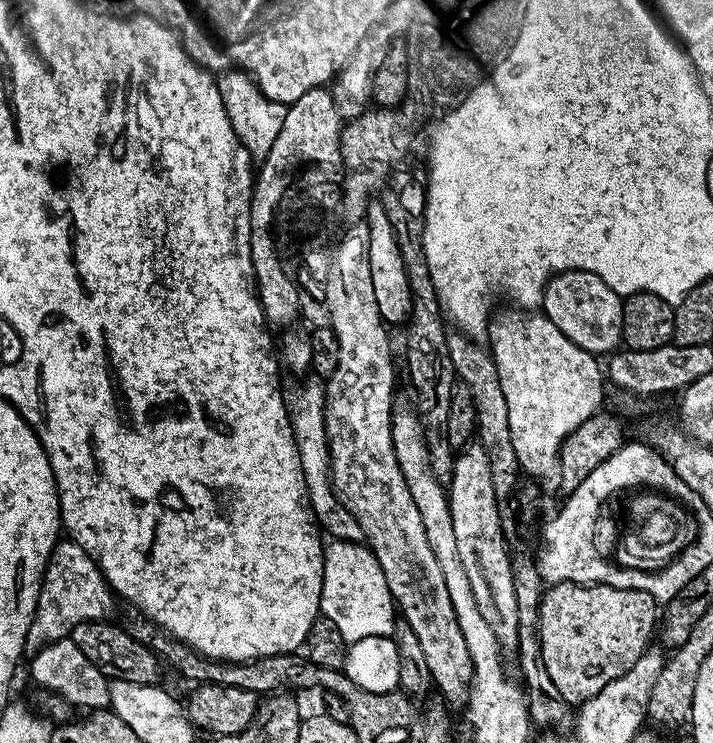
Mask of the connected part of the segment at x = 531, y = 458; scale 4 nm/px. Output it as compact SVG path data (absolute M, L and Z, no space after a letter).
M524 310L511 311L497 311L491 317L487 331L492 336L490 351L496 364L498 382L502 382L502 394L506 394L506 410L510 414L510 438L514 441L514 454L518 454L521 469L527 475L529 472L536 480L552 482L560 473L559 450L563 441L605 407L606 372L593 353L570 342L570 338L566 338L566 334L562 334L562 330L558 330L558 326L554 326L554 322L550 322L547 316L529 314Z

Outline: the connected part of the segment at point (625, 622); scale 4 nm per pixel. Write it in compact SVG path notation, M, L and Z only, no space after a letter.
M572 581L551 585L540 601L540 644L542 661L546 664L555 694L569 706L579 706L594 698L604 686L609 686L616 678L622 678L622 674L634 666L649 648L657 628L657 600L642 590L575 584Z

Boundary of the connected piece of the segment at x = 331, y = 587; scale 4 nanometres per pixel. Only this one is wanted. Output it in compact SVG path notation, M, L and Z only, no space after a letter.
M337 539L325 547L320 611L338 626L338 634L349 645L371 636L393 635L394 601L382 566L378 566L371 548L360 542Z

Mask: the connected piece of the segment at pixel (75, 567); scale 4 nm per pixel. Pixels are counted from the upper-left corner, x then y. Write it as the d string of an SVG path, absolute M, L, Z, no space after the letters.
M70 538L57 543L50 554L48 564L44 568L44 580L40 583L38 602L34 610L34 618L30 622L30 630L26 634L24 651L28 654L41 652L47 644L55 640L71 637L74 626L87 620L104 620L112 612L114 593L108 587L104 573L87 554Z

